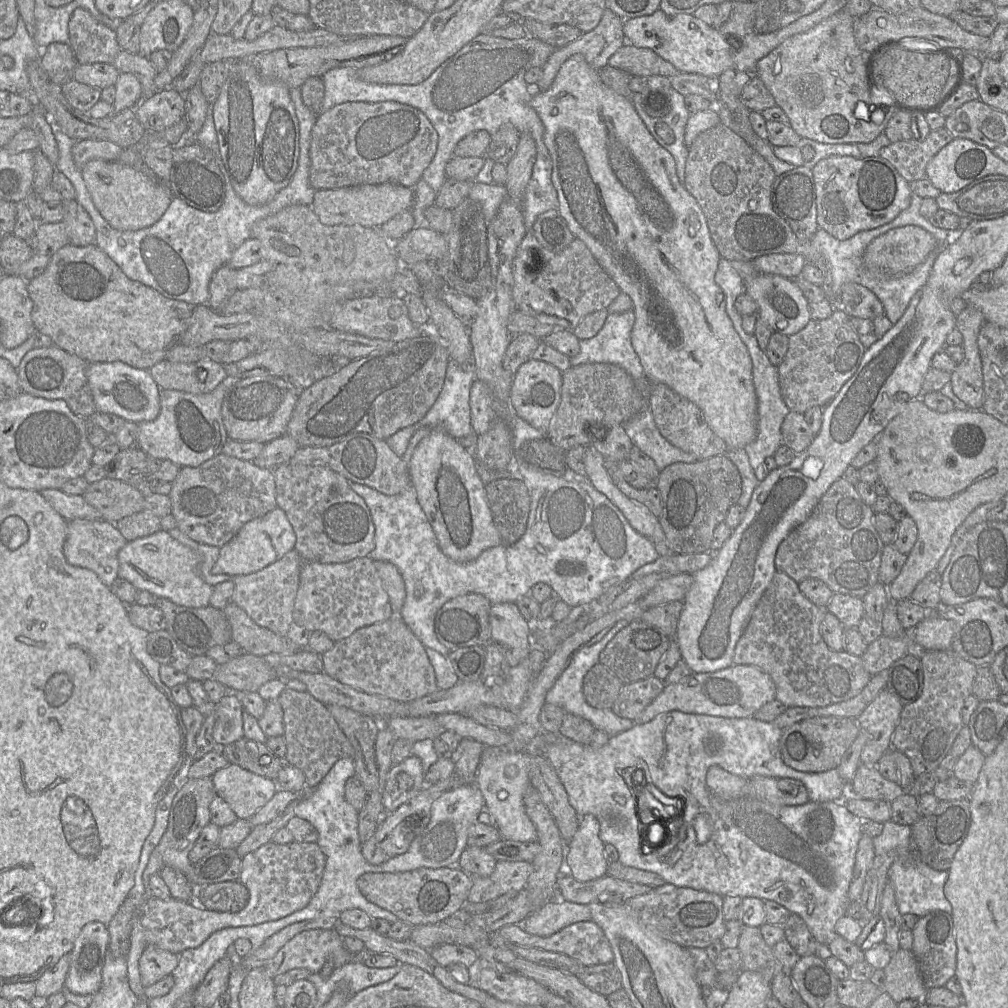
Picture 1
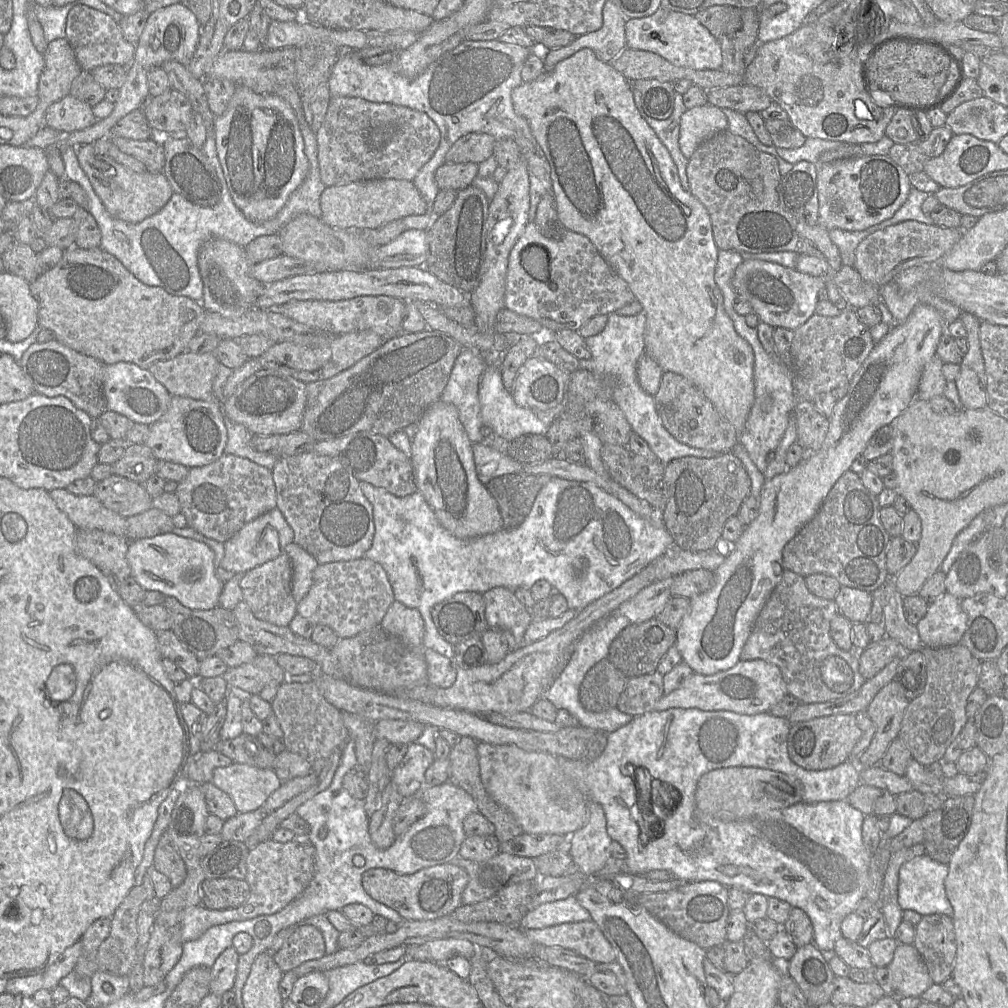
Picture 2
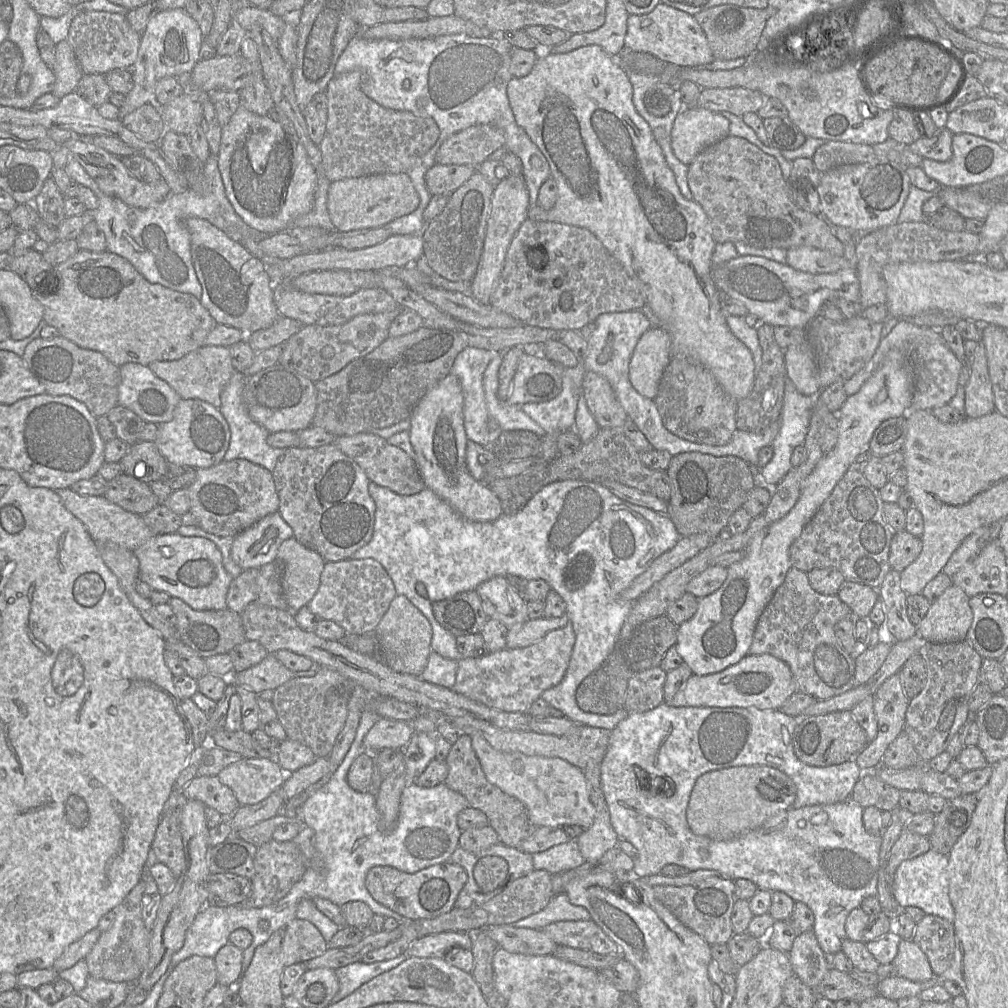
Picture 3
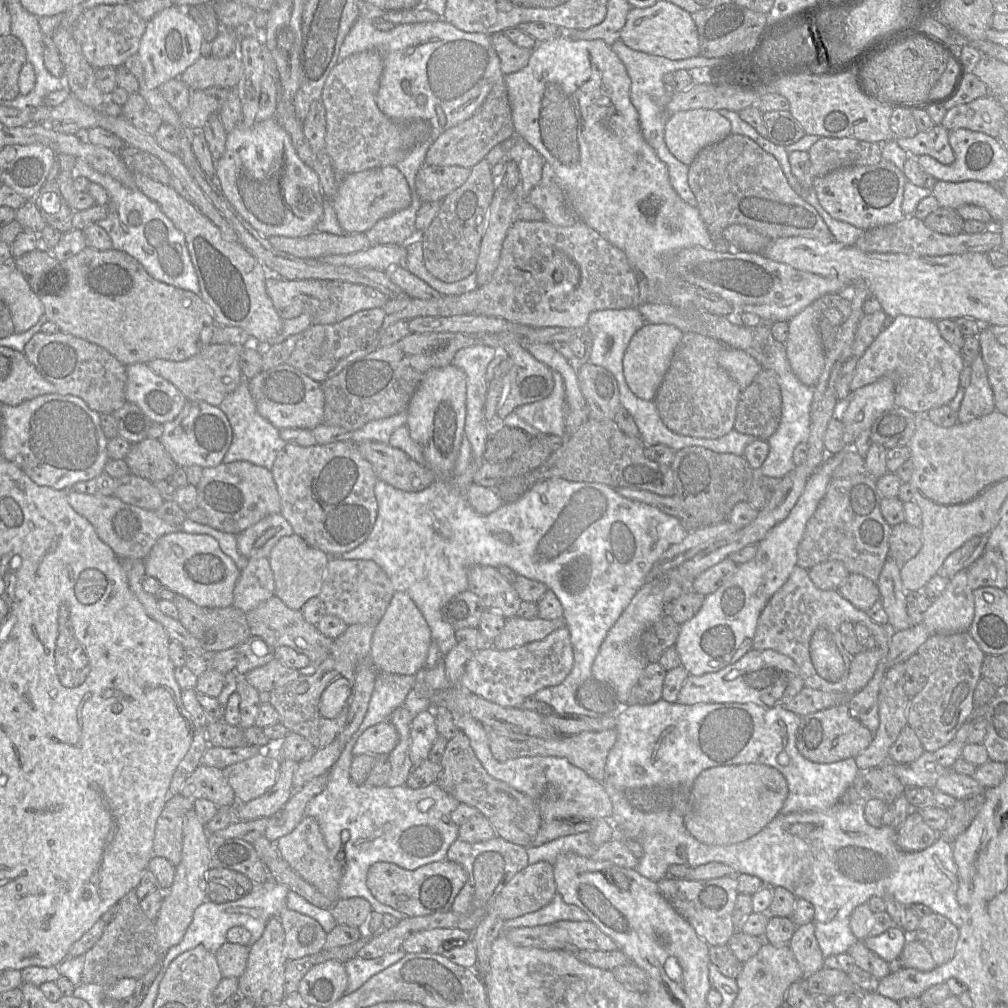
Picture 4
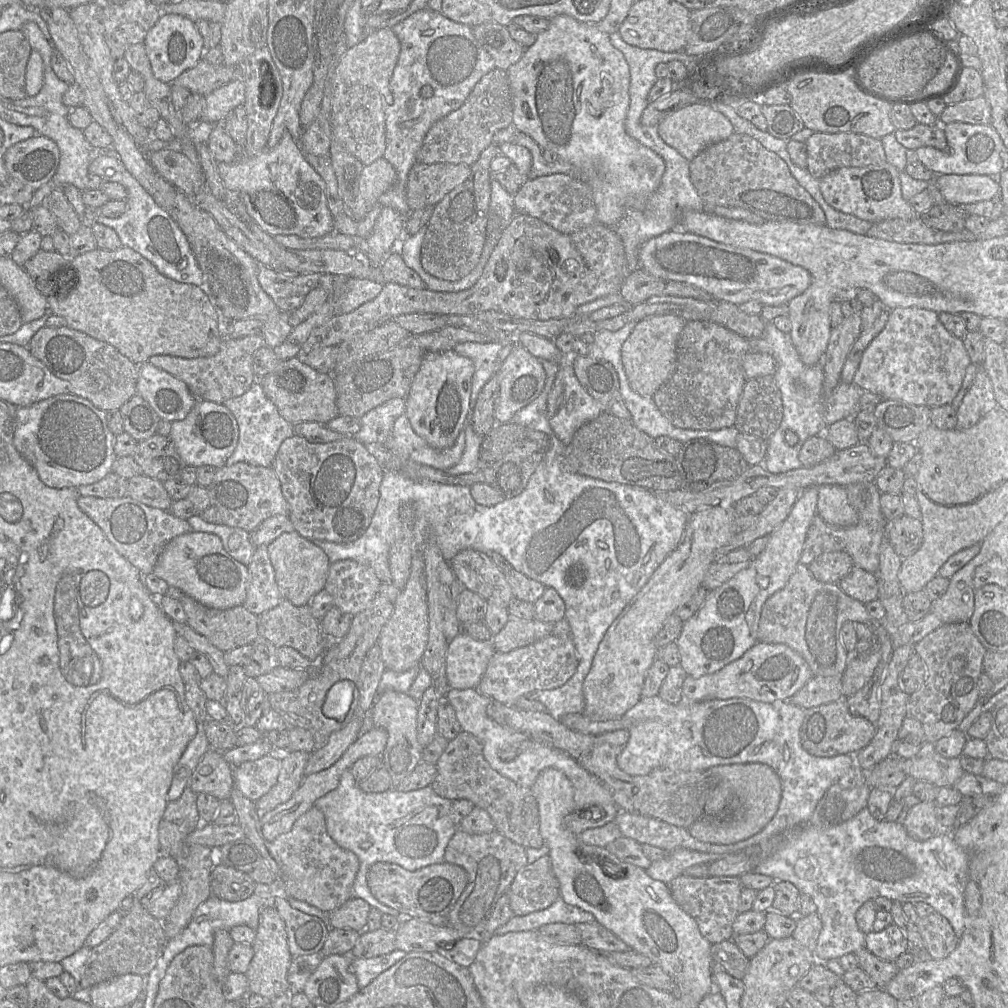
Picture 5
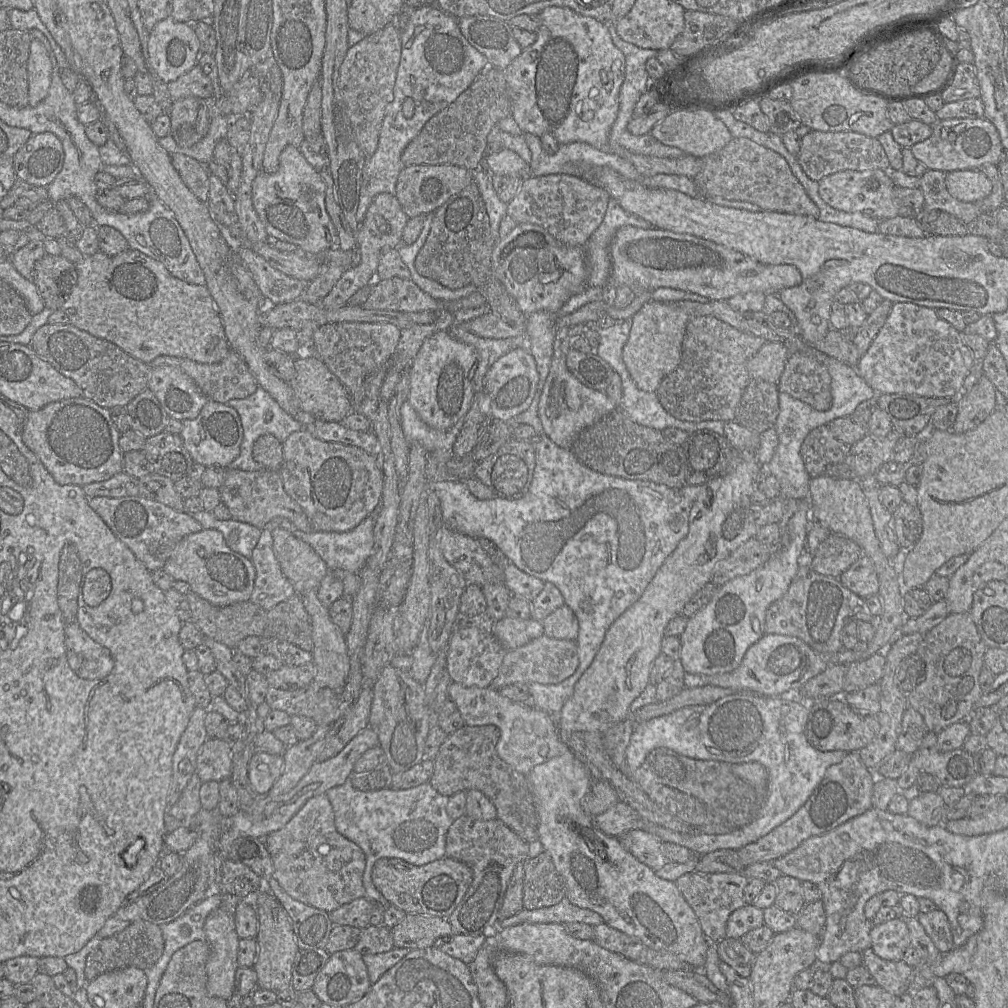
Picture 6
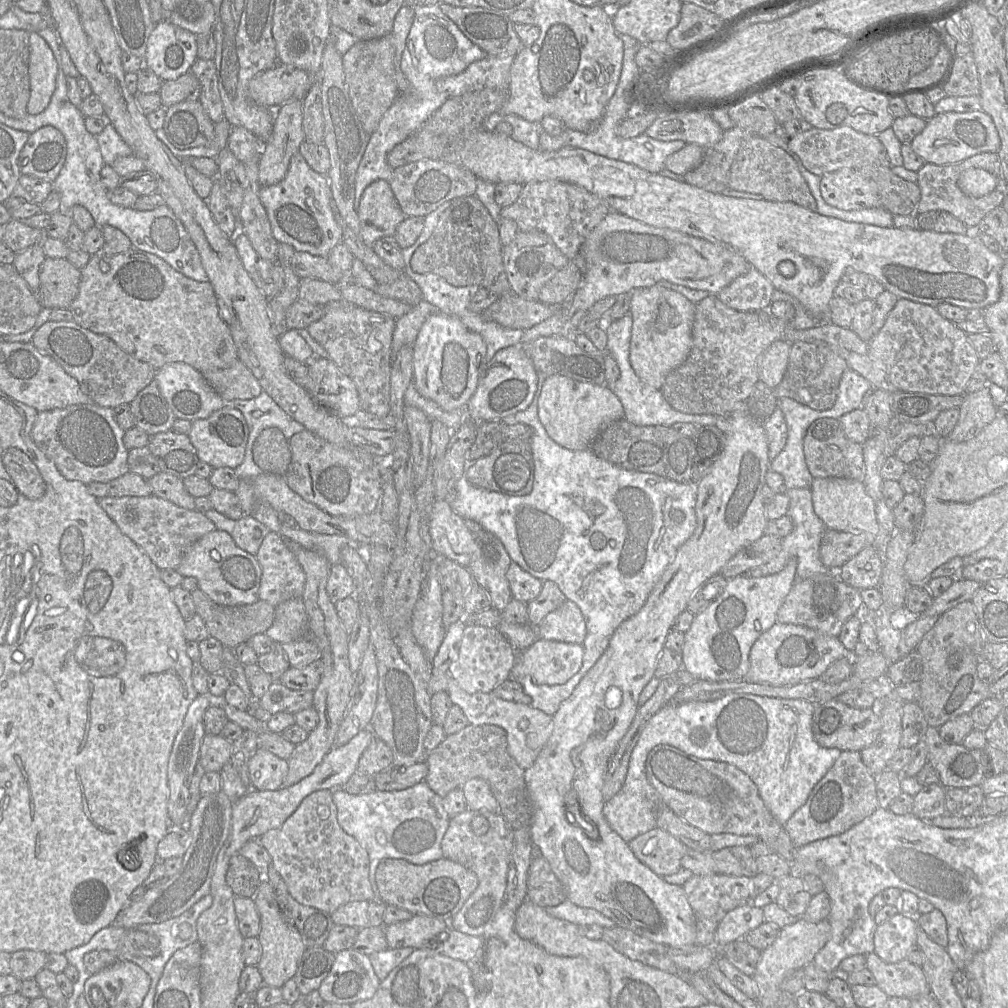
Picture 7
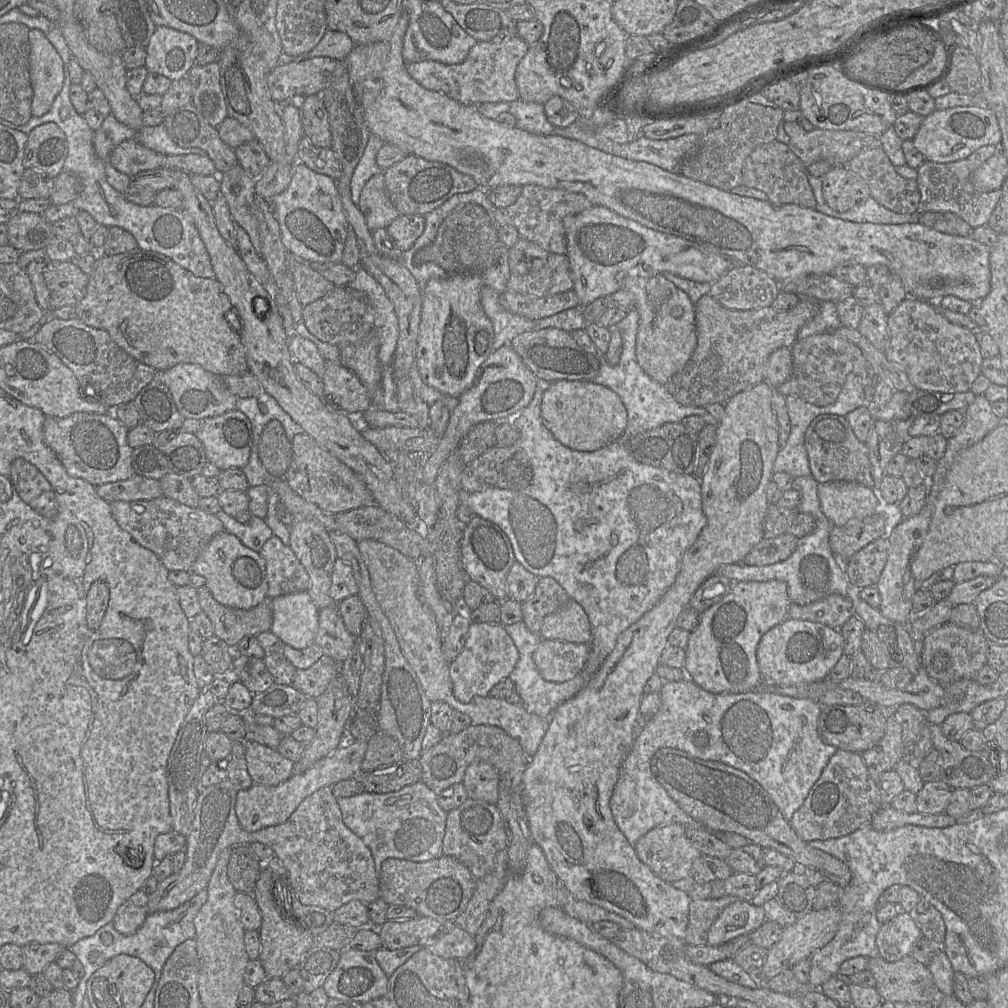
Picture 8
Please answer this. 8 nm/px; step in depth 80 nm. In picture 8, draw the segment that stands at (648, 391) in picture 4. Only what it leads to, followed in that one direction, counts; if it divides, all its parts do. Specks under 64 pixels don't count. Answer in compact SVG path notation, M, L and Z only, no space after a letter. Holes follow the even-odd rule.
M634 268L625 276L622 289L634 295L634 309L639 313L637 362L653 380L665 385L686 365L696 348L695 304L662 273L641 275Z

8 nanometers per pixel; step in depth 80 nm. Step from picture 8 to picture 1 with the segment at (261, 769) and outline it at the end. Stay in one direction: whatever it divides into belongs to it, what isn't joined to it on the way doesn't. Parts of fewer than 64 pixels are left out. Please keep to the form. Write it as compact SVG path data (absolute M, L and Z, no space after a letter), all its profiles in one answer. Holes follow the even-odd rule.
M236 764L217 770L211 777L216 794L228 803L239 819L251 818L278 790L275 780Z

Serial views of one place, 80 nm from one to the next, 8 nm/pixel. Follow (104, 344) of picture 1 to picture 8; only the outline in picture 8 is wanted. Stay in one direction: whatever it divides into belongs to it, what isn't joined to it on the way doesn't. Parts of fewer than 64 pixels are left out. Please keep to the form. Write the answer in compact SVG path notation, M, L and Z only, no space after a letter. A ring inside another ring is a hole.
M139 248L115 255L98 252L85 295L75 307L77 319L106 330L127 354L156 371L168 370L179 363L197 364L218 376L241 375L248 371L239 331L227 321L227 313L233 308L221 283L215 278L197 277L158 252Z

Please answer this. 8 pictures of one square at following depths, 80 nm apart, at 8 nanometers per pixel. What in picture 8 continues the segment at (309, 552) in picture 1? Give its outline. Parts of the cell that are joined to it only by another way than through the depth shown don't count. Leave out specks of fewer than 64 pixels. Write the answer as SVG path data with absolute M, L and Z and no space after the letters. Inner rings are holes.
M306 432L291 441L292 459L285 475L287 484L306 501L328 513L343 513L375 504L371 492L352 469L319 446Z

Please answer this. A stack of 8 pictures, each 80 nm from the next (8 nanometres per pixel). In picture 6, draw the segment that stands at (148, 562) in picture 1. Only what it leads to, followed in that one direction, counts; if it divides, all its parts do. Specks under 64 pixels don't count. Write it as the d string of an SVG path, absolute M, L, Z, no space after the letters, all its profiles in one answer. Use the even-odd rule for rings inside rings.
M202 529L185 536L177 544L162 570L176 581L187 582L191 591L215 606L249 601L256 577L251 559L229 548L223 534L216 529Z

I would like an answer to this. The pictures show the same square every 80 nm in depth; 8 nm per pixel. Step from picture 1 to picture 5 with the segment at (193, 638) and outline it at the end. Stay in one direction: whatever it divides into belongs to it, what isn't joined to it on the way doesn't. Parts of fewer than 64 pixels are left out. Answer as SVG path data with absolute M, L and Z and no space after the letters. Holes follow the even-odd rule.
M184 595L180 602L187 615L186 624L221 651L251 644L258 636L258 616L243 605L213 609Z

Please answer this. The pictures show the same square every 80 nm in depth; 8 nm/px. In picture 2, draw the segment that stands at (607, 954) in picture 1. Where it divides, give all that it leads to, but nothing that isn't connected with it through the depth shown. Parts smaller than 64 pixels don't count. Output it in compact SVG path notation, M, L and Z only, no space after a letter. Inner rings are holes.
M591 919L522 931L535 945L572 950L596 964L610 963L616 960L615 950Z

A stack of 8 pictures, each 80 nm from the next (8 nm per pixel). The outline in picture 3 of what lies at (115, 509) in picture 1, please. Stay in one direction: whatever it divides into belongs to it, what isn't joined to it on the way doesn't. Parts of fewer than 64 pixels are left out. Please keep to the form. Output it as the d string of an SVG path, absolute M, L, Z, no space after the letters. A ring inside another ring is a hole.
M123 473L108 481L103 496L124 510L139 515L151 511L160 504L148 483Z

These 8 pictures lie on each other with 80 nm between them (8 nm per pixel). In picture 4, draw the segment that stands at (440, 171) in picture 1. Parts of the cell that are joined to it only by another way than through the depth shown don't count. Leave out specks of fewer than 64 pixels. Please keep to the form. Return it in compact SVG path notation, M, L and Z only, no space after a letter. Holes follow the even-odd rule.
M358 17L345 37L340 48L338 62L354 53L367 50L377 50L382 57L384 68L376 95L376 103L379 109L388 118L396 122L422 119L431 124L430 137L423 143L416 145L402 161L396 164L397 169L405 176L411 194L416 192L415 178L419 169L425 165L425 157L430 144L447 129L473 116L493 86L505 82L505 75L500 67L500 59L491 43L490 36L462 31L444 19L425 23L398 24L390 30L382 31L362 17ZM419 95L427 97L424 105L417 103L416 98ZM519 137L516 143L505 152L506 162L514 161L520 173L520 182L516 190L521 201L530 191L540 184L545 159L526 140Z

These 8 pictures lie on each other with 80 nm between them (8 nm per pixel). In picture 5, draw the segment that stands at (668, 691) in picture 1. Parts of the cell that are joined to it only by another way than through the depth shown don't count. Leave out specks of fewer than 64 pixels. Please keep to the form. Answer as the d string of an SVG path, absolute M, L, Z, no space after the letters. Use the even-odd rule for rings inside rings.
M757 642L739 659L716 673L700 677L687 675L682 685L683 701L749 698L770 703L789 700L813 677L807 662L789 646Z

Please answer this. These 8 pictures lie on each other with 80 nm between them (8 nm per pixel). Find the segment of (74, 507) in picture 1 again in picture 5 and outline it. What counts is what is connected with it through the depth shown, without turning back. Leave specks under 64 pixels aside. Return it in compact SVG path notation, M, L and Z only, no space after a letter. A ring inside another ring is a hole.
M80 495L79 508L103 531L116 550L142 575L151 574L158 557L170 540L192 531L186 519L173 516L167 510L147 506L131 497L99 498Z

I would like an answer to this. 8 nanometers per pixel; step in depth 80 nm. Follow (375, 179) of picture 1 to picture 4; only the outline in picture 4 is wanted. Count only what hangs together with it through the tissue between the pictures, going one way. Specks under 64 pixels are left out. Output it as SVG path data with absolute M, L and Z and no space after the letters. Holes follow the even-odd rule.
M367 50L338 62L326 79L322 91L327 121L325 151L336 172L347 175L383 166L396 166L416 145L430 137L429 121L411 119L396 122L379 109L376 95L383 68L379 52Z

